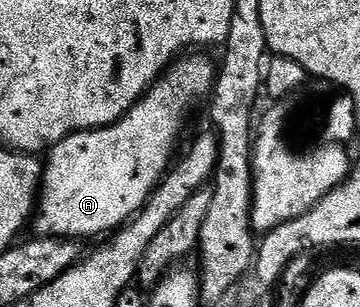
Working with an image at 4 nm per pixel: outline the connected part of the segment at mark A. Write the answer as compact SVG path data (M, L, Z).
M192 51L180 55L156 78L143 97L139 97L112 125L101 129L84 129L81 133L72 133L57 145L51 146L42 165L42 188L38 194L38 204L34 210L35 232L42 237L61 239L85 239L96 237L99 233L111 234L125 223L133 220L143 209L153 189L160 184L165 173L173 164L172 152L176 149L176 140L180 137L180 128L184 120L192 113L199 101L207 102L212 95L218 72L214 61L203 57L203 52Z

